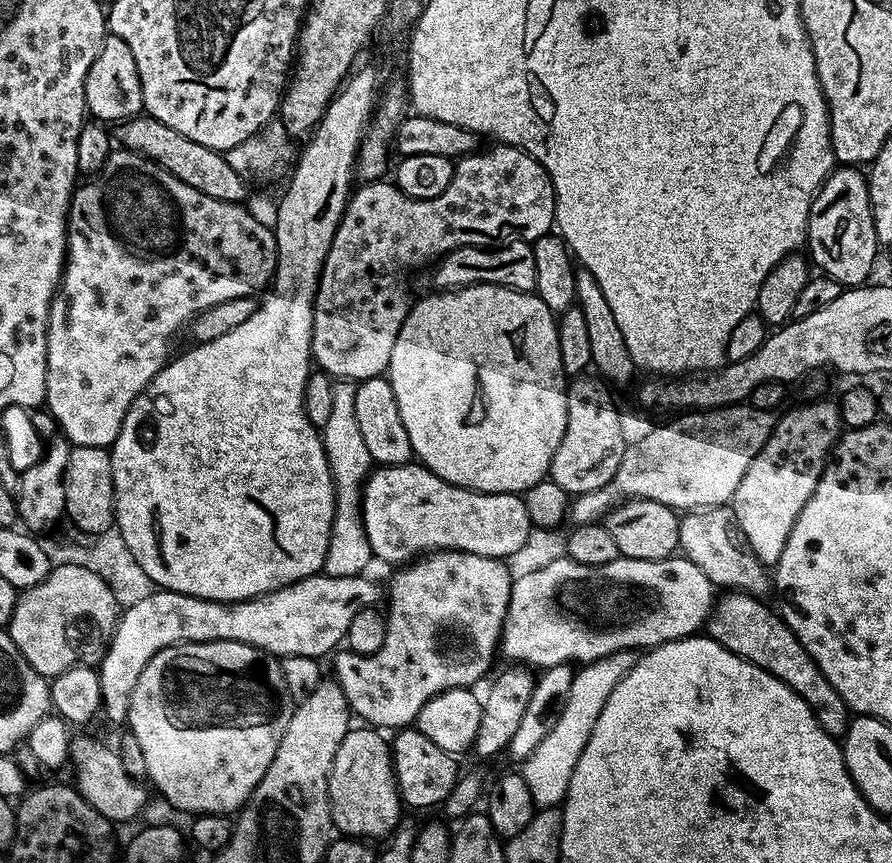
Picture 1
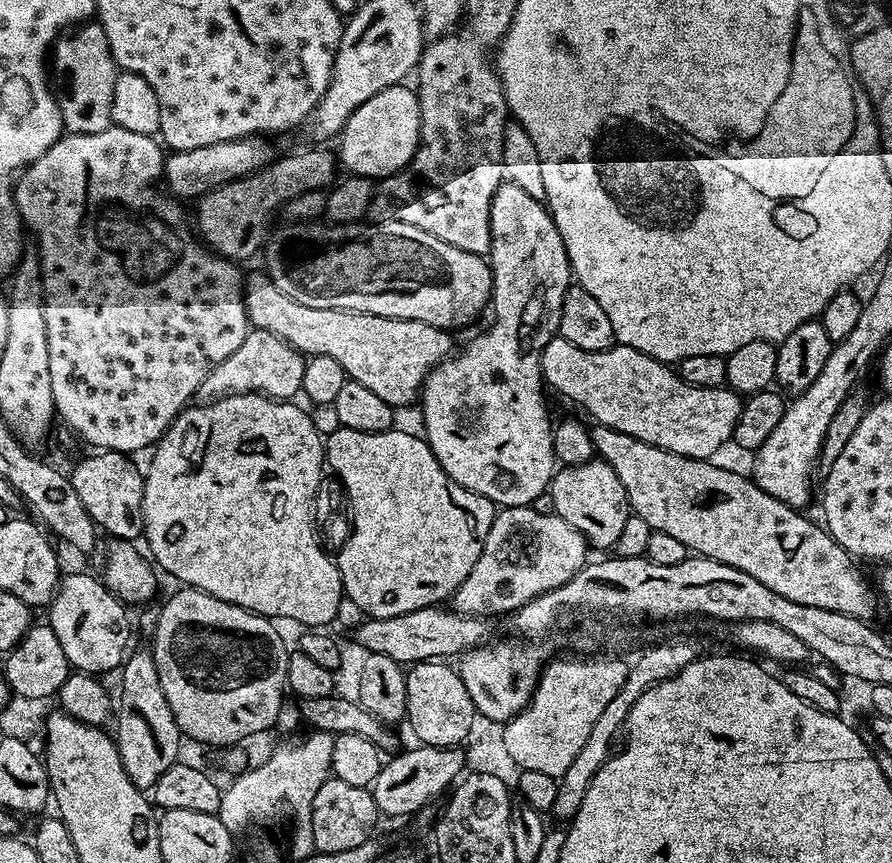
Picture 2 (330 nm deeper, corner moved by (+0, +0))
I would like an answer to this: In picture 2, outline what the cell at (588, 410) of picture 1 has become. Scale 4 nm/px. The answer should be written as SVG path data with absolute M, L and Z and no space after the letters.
M593 458L585 464L561 467L552 477L550 491L556 507L555 515L582 533L593 549L615 549L618 538L622 538L622 526L626 526L630 509L626 490L608 463Z

